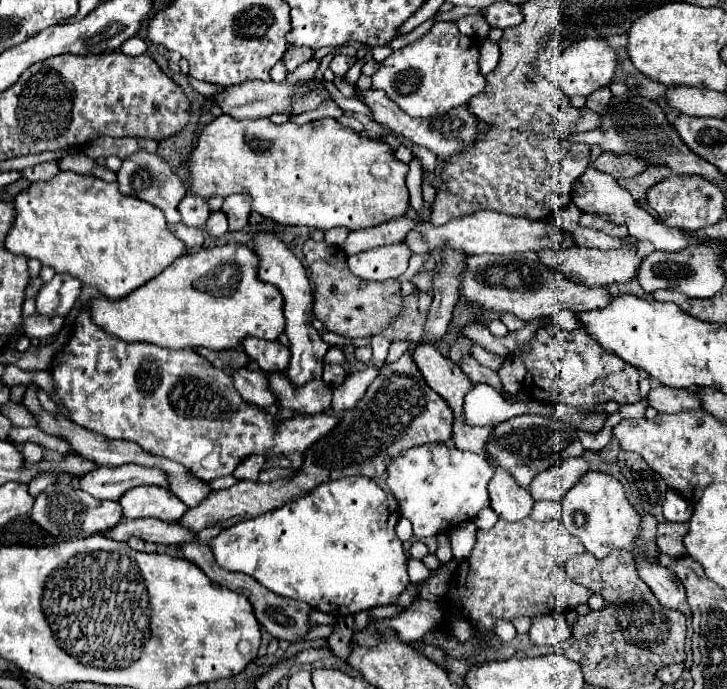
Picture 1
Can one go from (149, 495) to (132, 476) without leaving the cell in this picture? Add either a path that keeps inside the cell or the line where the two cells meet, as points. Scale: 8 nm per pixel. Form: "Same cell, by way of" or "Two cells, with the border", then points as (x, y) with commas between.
Two cells, with the border (119, 501), (119, 499), (127, 491), (129, 491), (129, 489), (133, 489), (133, 487), (138, 487), (141, 485), (156, 485), (170, 490)

